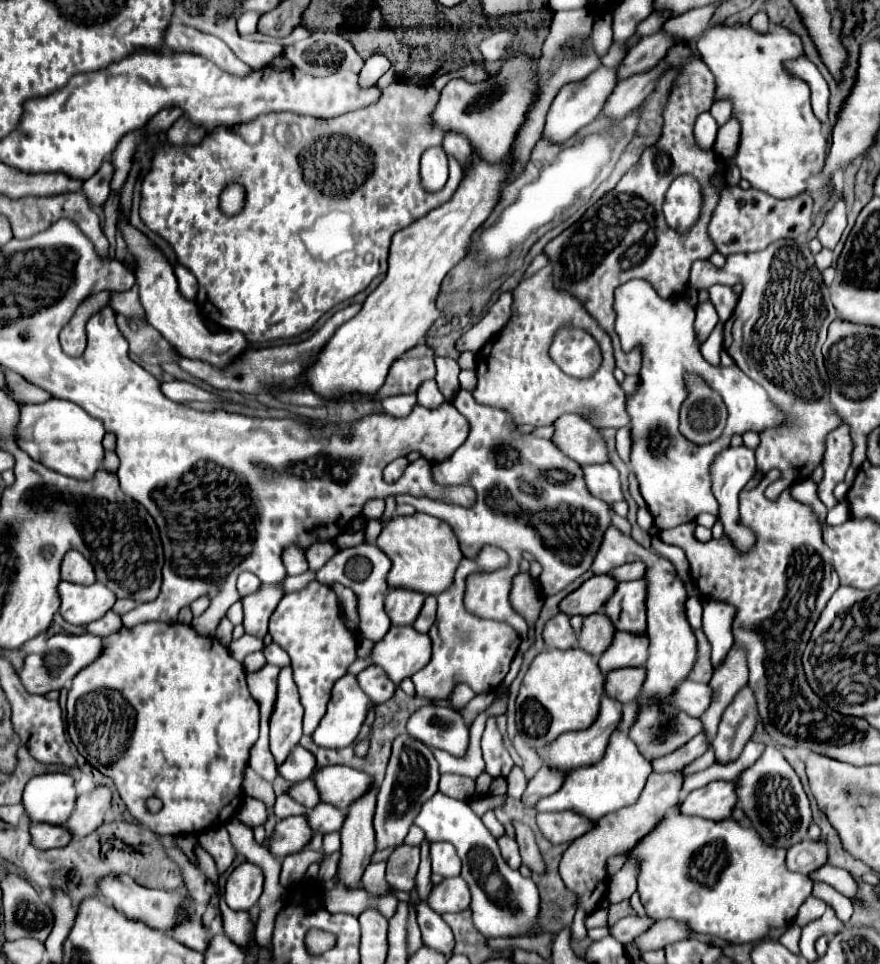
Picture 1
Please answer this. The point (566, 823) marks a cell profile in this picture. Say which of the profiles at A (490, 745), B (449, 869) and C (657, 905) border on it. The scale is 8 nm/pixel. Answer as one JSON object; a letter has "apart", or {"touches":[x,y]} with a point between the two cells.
{"A":"apart","B":"apart","C":"apart"}

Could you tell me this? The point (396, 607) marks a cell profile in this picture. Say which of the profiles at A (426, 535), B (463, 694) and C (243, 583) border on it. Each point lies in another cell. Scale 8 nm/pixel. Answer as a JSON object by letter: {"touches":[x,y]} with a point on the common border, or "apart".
{"A":{"touches":[408,589]},"B":"apart","C":"apart"}

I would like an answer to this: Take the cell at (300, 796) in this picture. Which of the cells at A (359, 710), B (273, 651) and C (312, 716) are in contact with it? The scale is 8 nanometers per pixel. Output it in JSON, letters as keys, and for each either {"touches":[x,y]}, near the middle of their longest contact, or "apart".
{"A":"apart","B":"apart","C":"apart"}

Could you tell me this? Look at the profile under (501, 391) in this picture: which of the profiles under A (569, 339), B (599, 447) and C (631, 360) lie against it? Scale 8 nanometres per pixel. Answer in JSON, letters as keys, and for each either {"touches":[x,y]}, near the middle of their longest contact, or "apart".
{"A":{"touches":[558,365]},"B":{"touches":[581,415]},"C":{"touches":[614,356]}}

